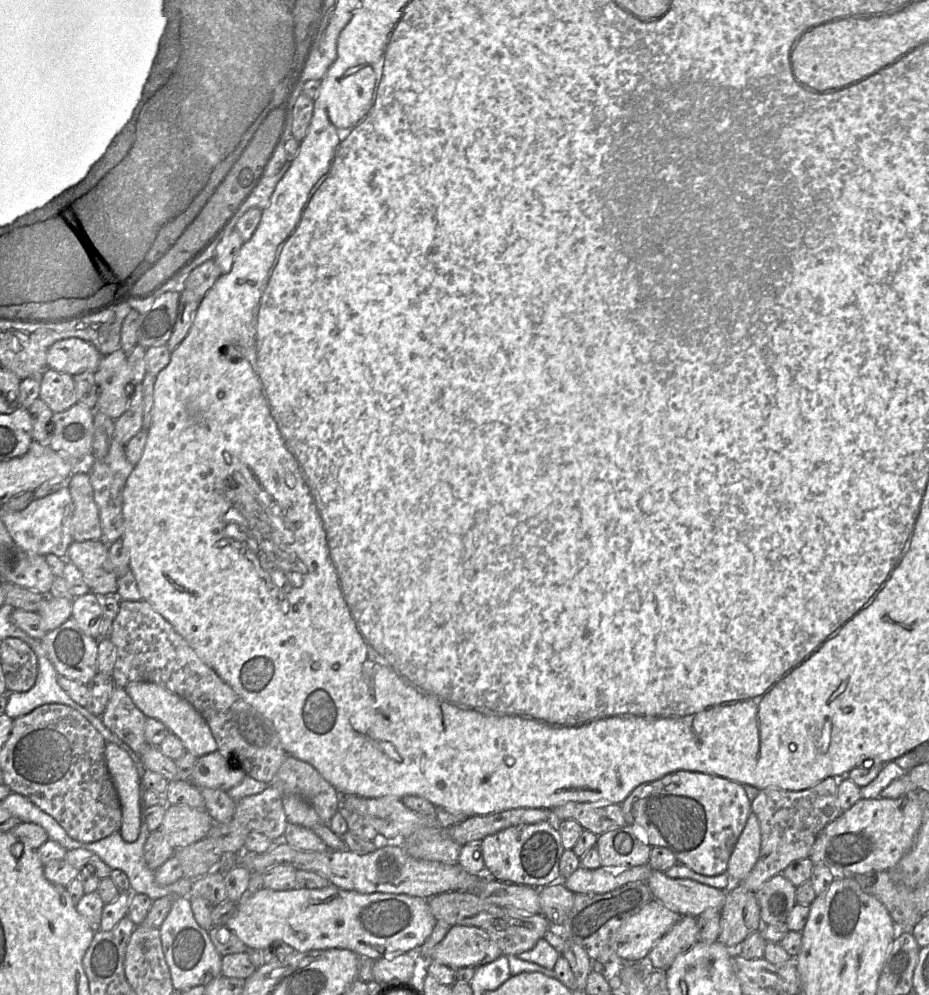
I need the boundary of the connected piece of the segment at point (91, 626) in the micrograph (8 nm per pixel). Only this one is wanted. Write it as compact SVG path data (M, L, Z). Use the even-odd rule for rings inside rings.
M90 591L81 596L74 597L72 605L72 618L74 618L83 630L83 632L96 640L100 639L100 626L103 620L103 612L101 608L101 599L105 596L97 596L94 592Z

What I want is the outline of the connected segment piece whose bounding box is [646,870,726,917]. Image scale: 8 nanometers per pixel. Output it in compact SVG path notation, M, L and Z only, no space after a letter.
M655 870L646 885L652 899L681 916L698 917L708 908L721 909L726 898L726 891L692 879L671 878L666 873Z

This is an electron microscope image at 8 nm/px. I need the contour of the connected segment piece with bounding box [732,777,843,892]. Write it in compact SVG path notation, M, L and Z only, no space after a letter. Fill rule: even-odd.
M828 777L813 787L801 791L761 789L755 800L751 802L752 812L755 813L760 824L760 856L749 875L742 882L732 885L742 885L756 892L773 876L781 874L790 863L809 857L820 832L843 812L838 801L838 784L839 778Z

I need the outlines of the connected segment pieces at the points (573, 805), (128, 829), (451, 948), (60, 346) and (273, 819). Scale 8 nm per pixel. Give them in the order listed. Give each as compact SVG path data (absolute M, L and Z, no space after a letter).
M568 802L551 809L552 822L576 820L584 829L599 836L602 833L626 826L619 804Z
M106 743L105 761L121 804L120 833L125 842L132 843L141 827L137 768L128 753L114 743Z
M455 925L433 949L429 960L454 969L477 968L503 955L497 943L483 929L475 926Z
M79 338L54 343L47 351L47 368L72 376L96 371L102 355L94 345Z
M269 784L261 793L239 800L233 819L246 825L250 831L262 833L272 841L280 841L288 824L282 797L279 787Z

